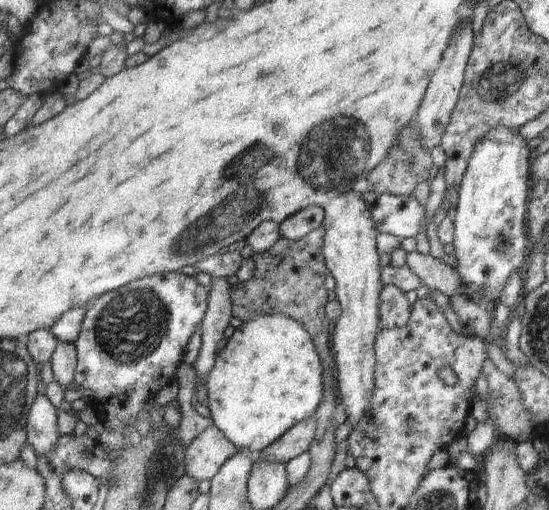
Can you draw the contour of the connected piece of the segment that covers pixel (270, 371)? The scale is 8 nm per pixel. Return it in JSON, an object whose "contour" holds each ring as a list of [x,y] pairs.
{"contour":[[[262,314],[236,328],[205,381],[211,419],[239,449],[263,452],[299,421],[315,417],[325,392],[320,351],[302,323],[286,314]]]}

